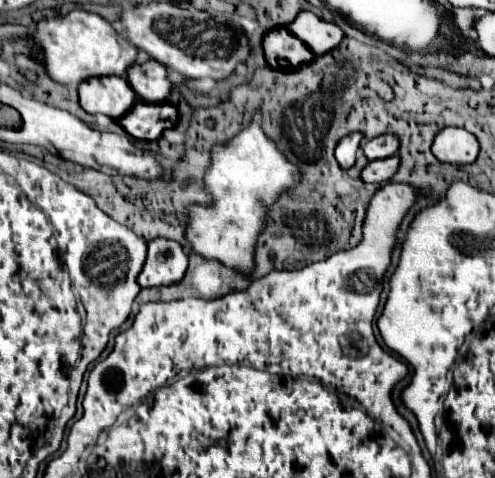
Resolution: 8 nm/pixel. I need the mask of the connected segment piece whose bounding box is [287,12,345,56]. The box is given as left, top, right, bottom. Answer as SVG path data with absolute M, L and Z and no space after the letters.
M299 12L295 22L289 24L287 28L303 44L307 44L311 48L311 52L317 56L321 56L323 52L335 50L341 44L341 40L345 38L343 30L337 24L325 22L325 20L317 18L313 12Z

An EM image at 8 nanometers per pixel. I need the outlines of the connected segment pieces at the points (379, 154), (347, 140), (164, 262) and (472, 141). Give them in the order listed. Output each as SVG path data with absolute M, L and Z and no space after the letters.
M393 134L377 136L377 138L369 140L369 142L363 146L363 154L365 154L365 158L367 158L369 162L389 158L389 156L397 154L397 150L399 150L399 140L397 140L397 136L393 136Z
M353 132L349 136L343 136L335 148L335 158L341 164L343 170L351 168L355 164L355 154L359 150L359 142L363 140L363 136L359 132Z
M157 238L149 242L147 262L139 274L141 288L169 286L183 278L187 270L187 254L175 240Z
M443 128L435 136L433 154L441 162L471 164L479 154L479 142L463 128Z

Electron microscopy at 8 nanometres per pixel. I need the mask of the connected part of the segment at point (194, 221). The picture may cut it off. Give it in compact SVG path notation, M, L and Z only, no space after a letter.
M257 112L253 122L243 128L229 144L221 146L217 144L211 154L211 168L205 174L205 184L207 192L213 196L213 206L189 206L189 226L187 226L187 240L191 246L203 254L205 258L215 258L223 262L229 268L235 268L239 272L249 274L253 270L253 250L257 236L263 228L263 218L265 218L265 206L275 202L281 192L287 190L287 186L297 184L299 180L299 170L293 166L275 146L273 140L269 140L263 130L261 130L261 114Z

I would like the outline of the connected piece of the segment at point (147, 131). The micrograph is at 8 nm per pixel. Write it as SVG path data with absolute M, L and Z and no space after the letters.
M137 102L131 112L119 118L119 124L135 140L157 140L163 130L173 128L177 120L179 112L173 104Z

